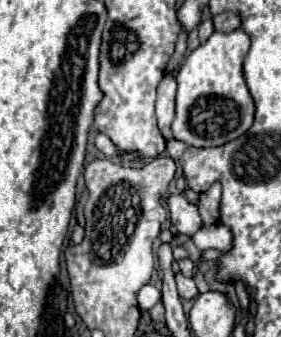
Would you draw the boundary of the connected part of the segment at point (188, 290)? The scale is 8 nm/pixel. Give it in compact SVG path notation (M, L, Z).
M177 272L175 280L177 280L177 290L179 290L181 298L195 298L197 296L197 286L195 286L193 278L185 278L181 272Z

